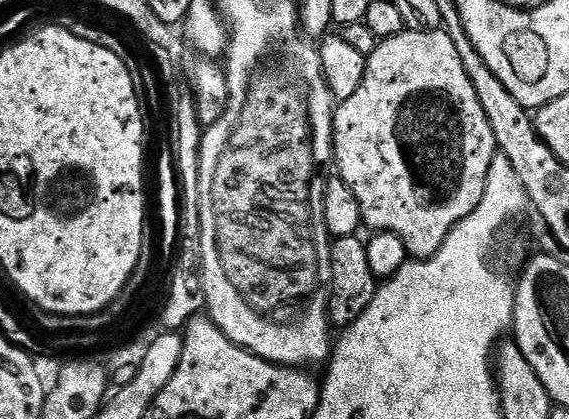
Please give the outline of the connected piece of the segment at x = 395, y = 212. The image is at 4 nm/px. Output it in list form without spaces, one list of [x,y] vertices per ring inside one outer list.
[[[442,29],[436,31],[407,31],[379,40],[376,51],[366,58],[364,79],[352,95],[352,99],[341,102],[334,110],[334,165],[337,176],[348,183],[352,195],[356,195],[356,203],[360,203],[362,224],[374,233],[391,233],[404,243],[407,254],[414,259],[434,257],[442,247],[448,235],[463,221],[480,203],[488,183],[488,171],[498,153],[498,144],[488,125],[488,115],[484,115],[484,107],[480,107],[480,99],[476,97],[476,87],[472,87],[472,79],[468,79],[468,71],[464,69],[460,54],[456,51],[456,43]]]

